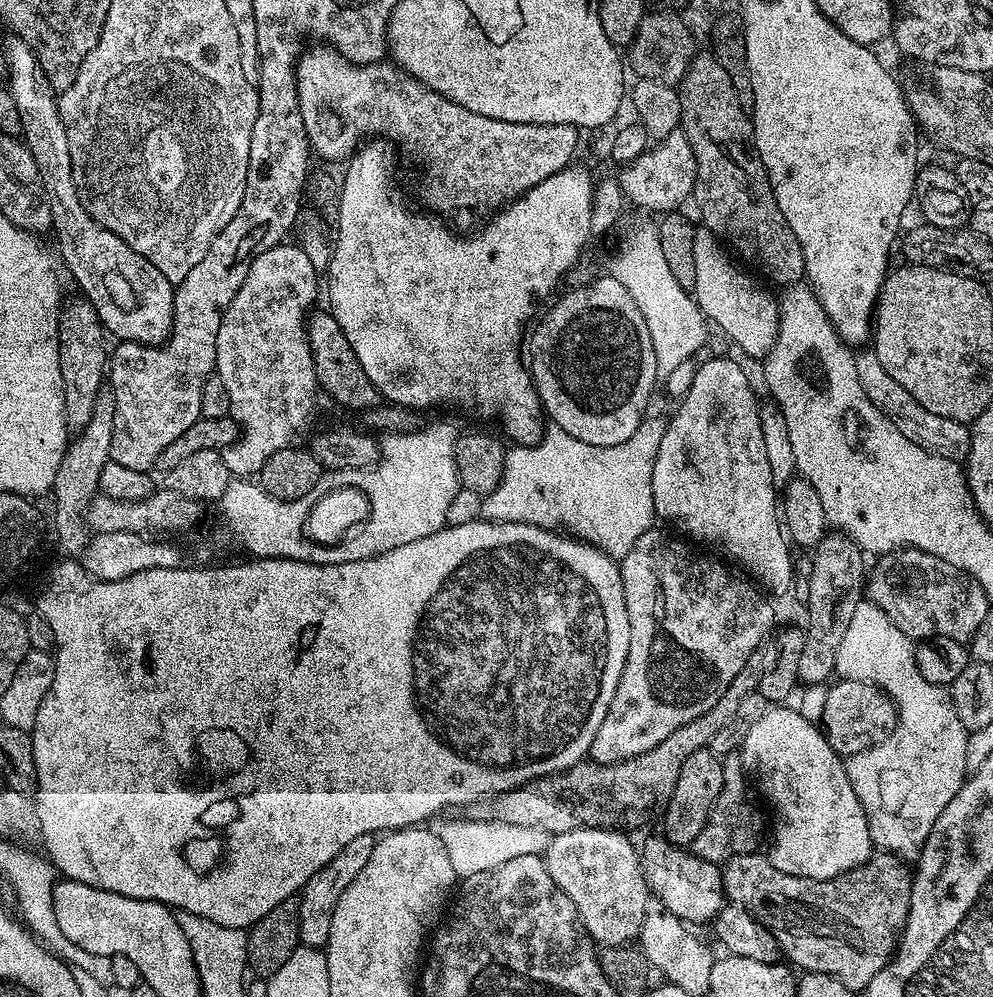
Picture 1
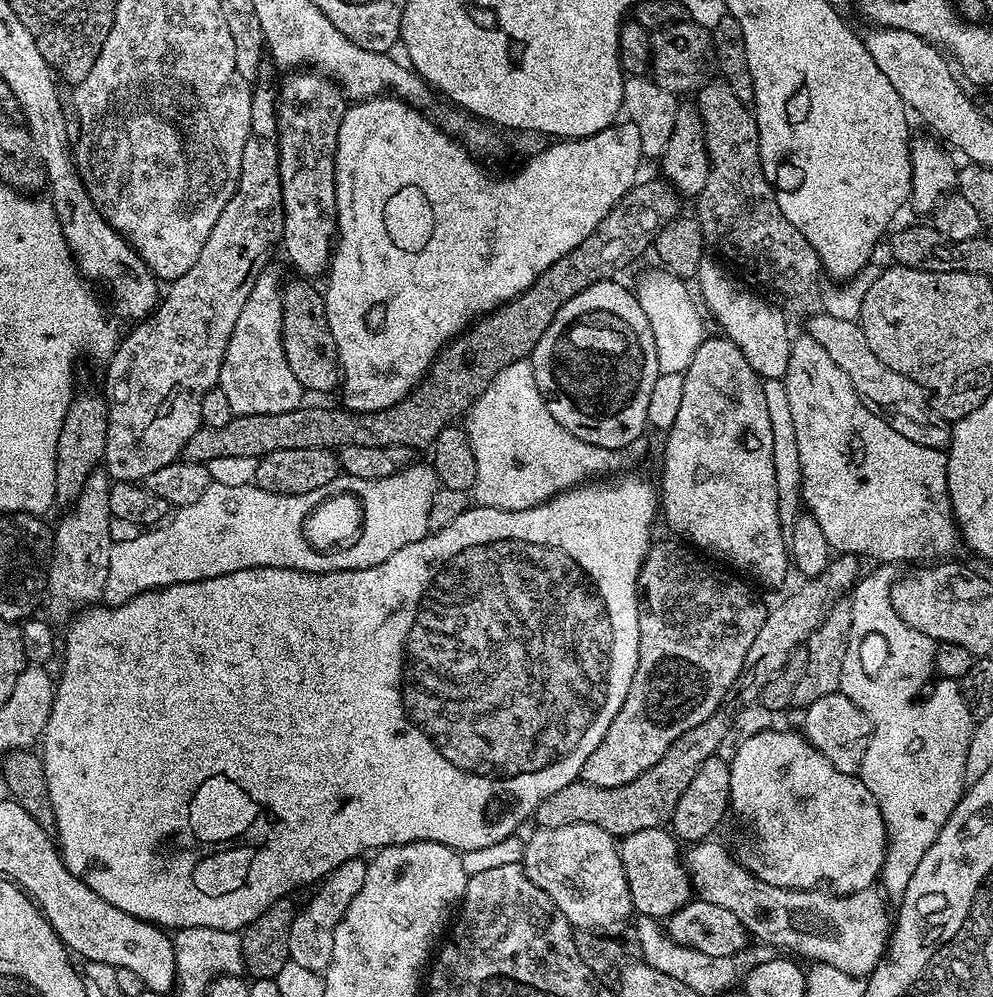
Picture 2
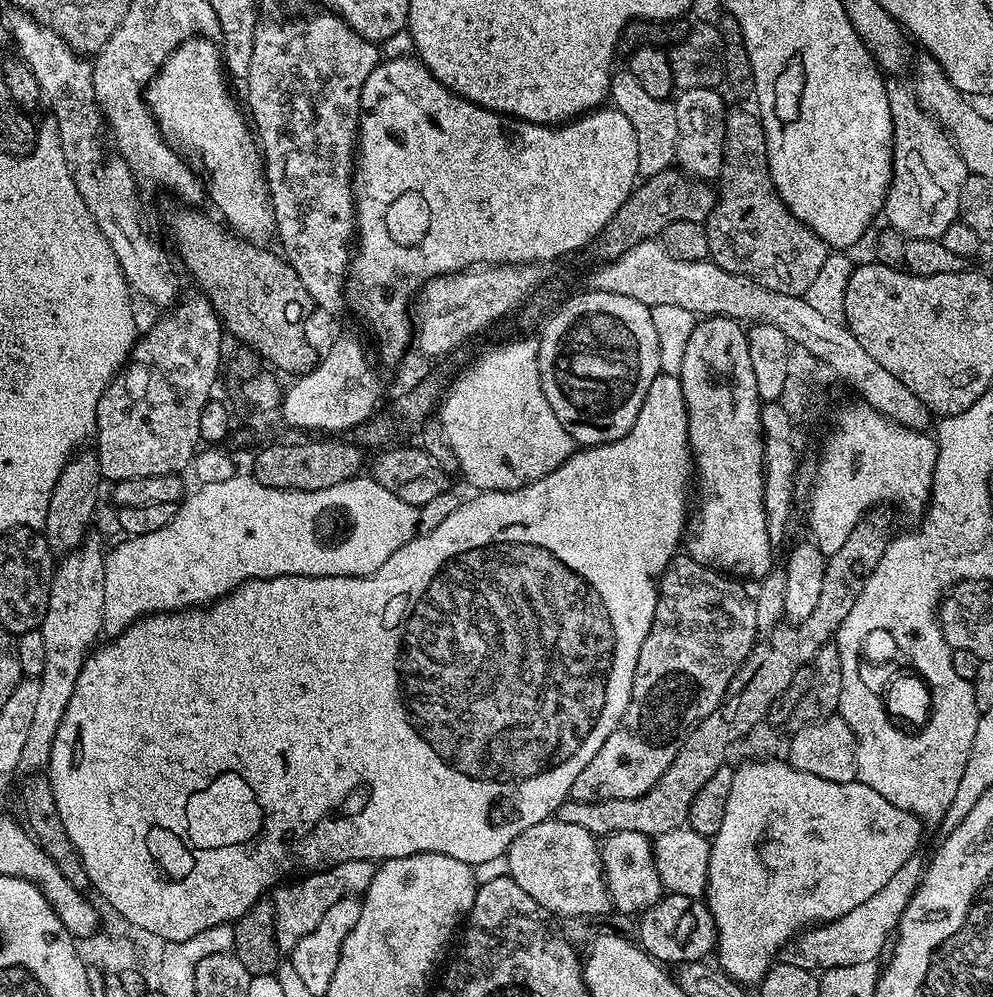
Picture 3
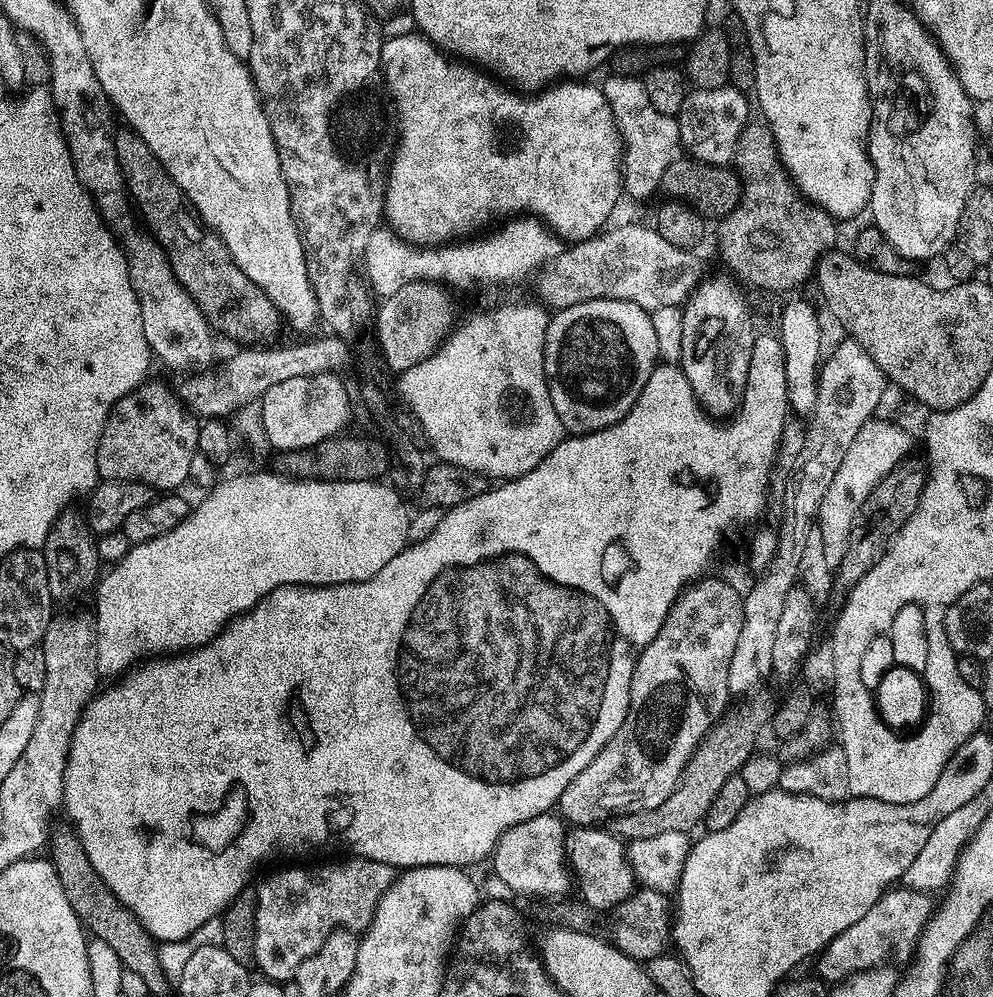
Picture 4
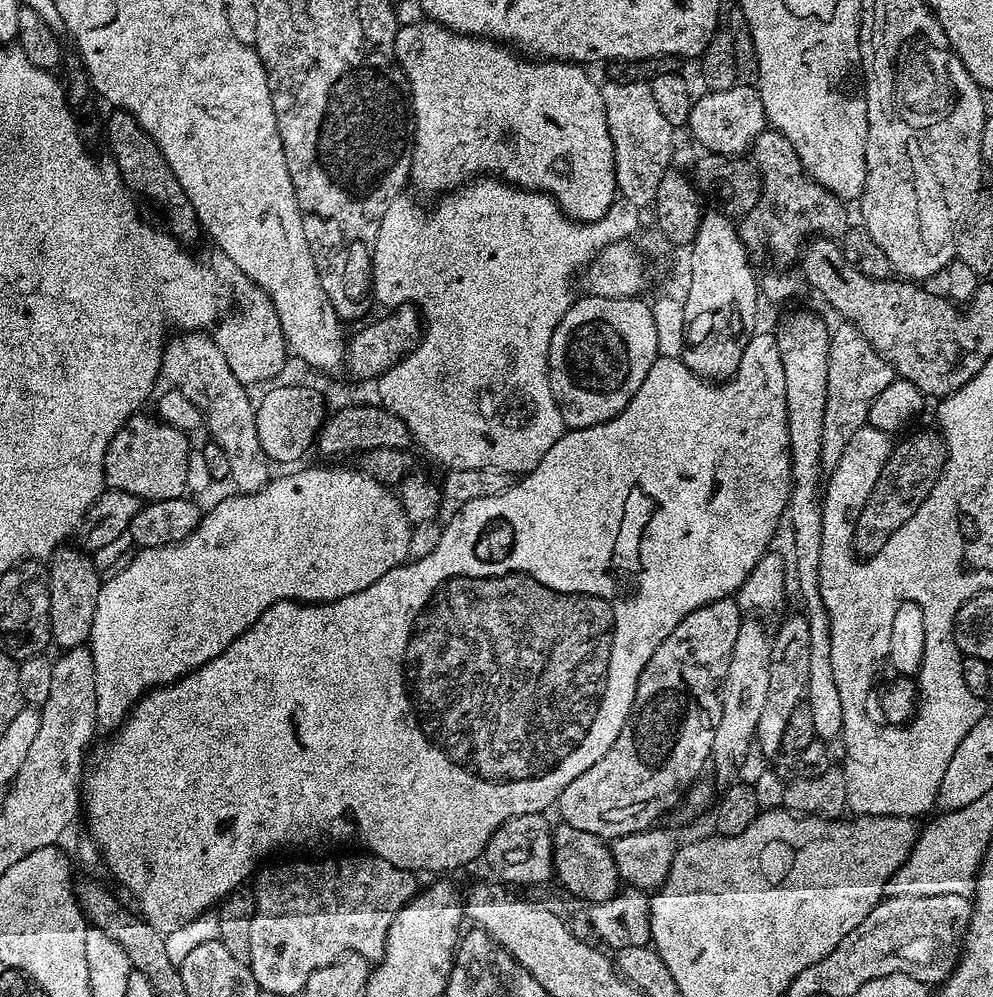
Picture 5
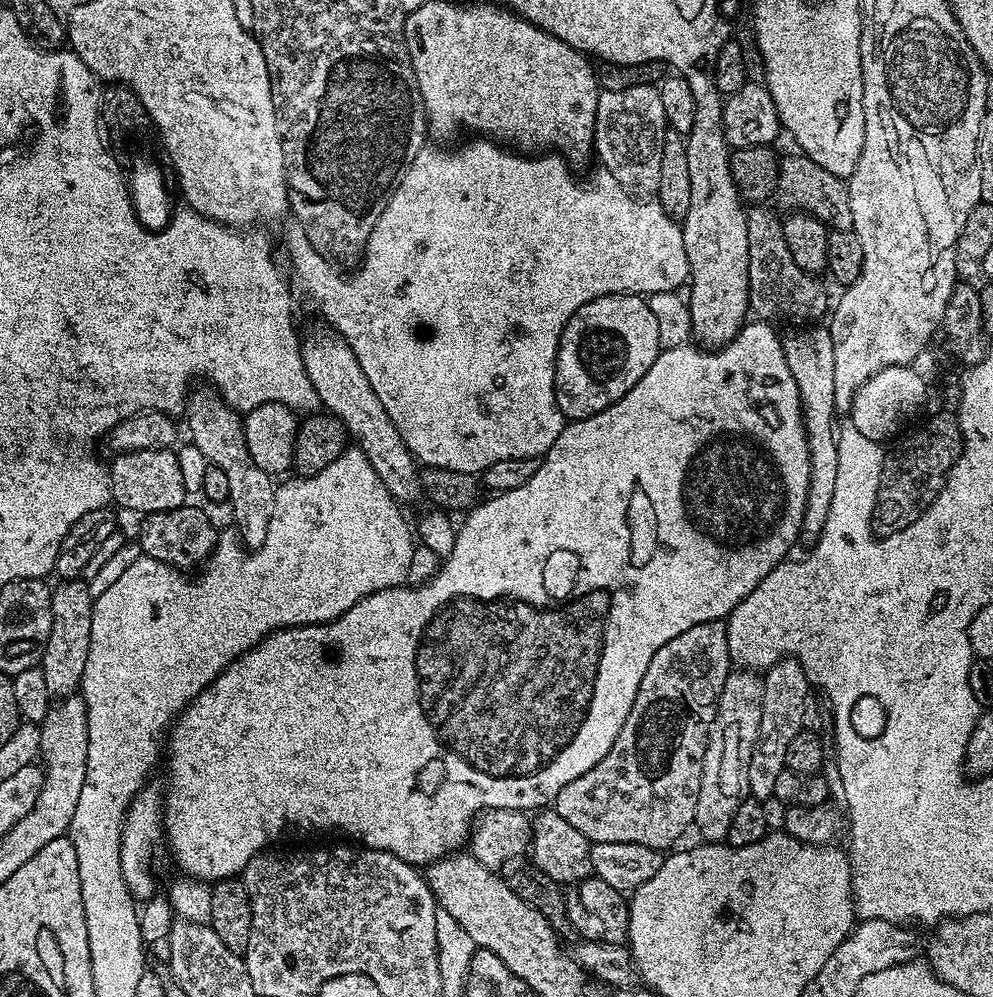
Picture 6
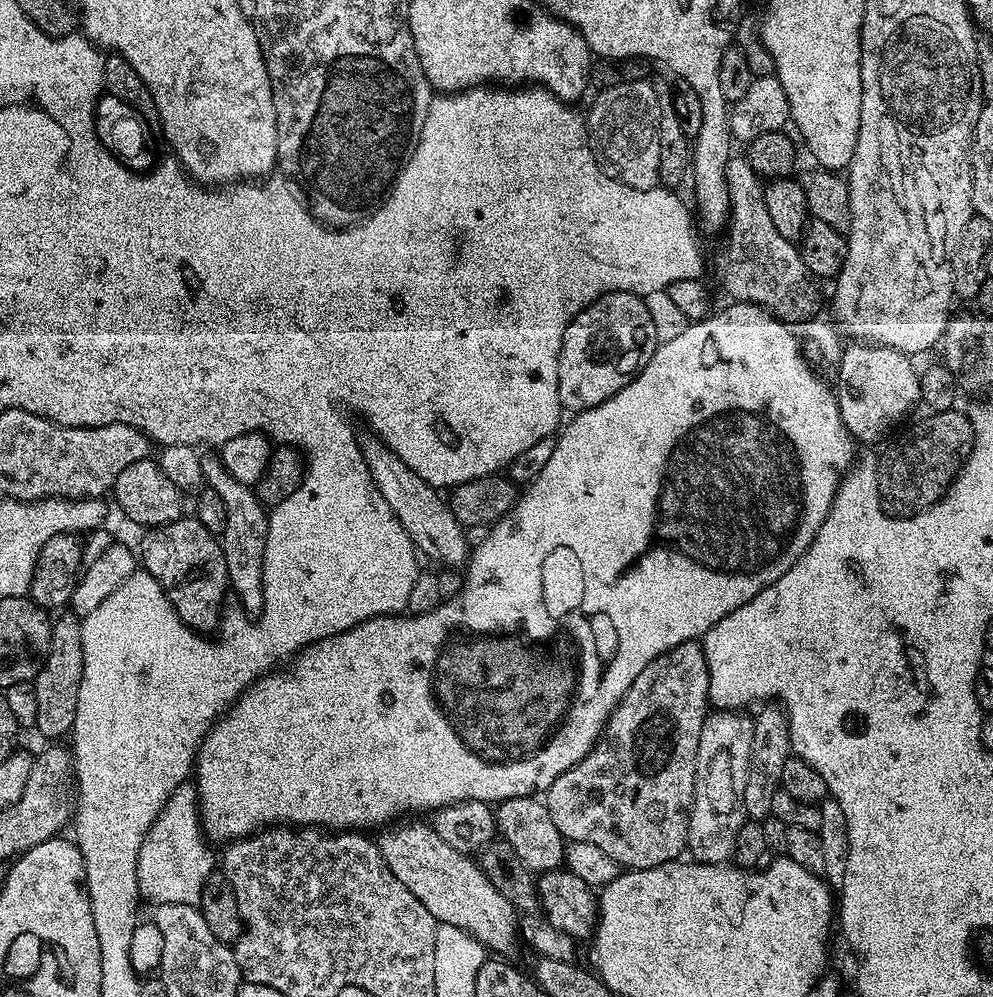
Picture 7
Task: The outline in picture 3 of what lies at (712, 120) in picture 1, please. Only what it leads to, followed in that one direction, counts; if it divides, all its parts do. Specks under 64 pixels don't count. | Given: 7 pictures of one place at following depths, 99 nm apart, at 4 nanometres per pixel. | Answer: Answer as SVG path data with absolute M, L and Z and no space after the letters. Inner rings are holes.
M736 108L727 113L724 121L728 133L724 135L724 165L718 181L718 199L714 210L710 210L703 226L708 239L708 254L713 264L722 266L722 270L744 276L758 286L778 294L803 296L822 264L826 262L830 249L814 230L810 230L782 202L776 192L768 169L766 154L766 134L755 111L743 112Z

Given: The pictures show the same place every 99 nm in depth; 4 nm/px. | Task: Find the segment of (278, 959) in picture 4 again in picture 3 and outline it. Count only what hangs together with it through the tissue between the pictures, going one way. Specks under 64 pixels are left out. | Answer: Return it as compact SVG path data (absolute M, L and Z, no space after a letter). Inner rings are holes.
M351 860L333 868L323 868L321 872L309 872L291 882L281 883L270 896L274 906L277 945L281 949L291 950L298 942L298 938L302 938L307 932L314 930L318 922L322 922L323 915L326 914L326 910L330 910L330 906L334 906L334 902L338 902L344 896L356 896L365 892L376 870L377 865L373 861Z

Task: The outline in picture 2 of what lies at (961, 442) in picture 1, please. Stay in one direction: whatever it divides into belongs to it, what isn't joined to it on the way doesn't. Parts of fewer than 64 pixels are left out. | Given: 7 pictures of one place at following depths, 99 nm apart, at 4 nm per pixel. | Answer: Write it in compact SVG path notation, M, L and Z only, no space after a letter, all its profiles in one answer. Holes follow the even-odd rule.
M823 310L817 312L817 316L808 320L807 335L825 347L834 363L846 373L846 378L854 382L854 390L860 401L894 430L898 430L898 434L910 438L910 442L918 442L918 446L927 448L947 449L952 440L952 424L932 411L927 392L910 378L898 374L898 370L890 370L890 366L886 366L876 357L857 321L834 318Z

